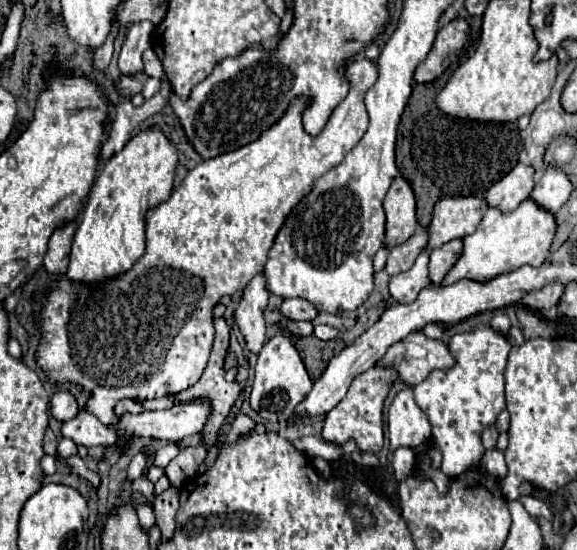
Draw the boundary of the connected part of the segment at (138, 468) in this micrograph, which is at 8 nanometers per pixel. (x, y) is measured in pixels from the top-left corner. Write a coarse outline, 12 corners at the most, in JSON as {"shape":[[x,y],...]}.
{"shape":[[136,453],[126,479],[134,481],[146,471],[146,453]]}

